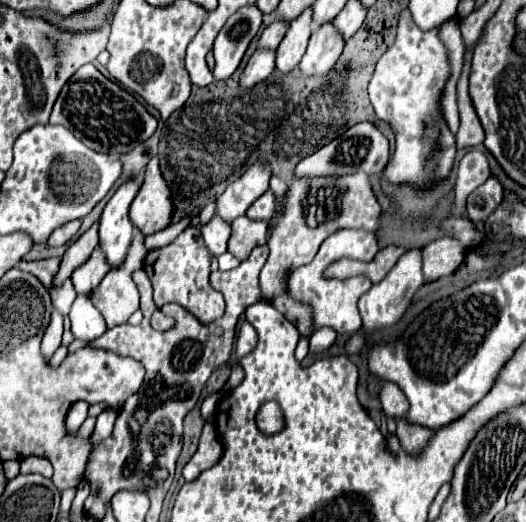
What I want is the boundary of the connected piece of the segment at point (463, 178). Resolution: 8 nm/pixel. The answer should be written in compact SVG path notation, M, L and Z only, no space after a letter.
M472 148L458 166L458 178L456 178L456 206L454 206L454 214L462 214L466 208L466 196L480 186L486 178L490 176L490 168L486 162L486 156Z

